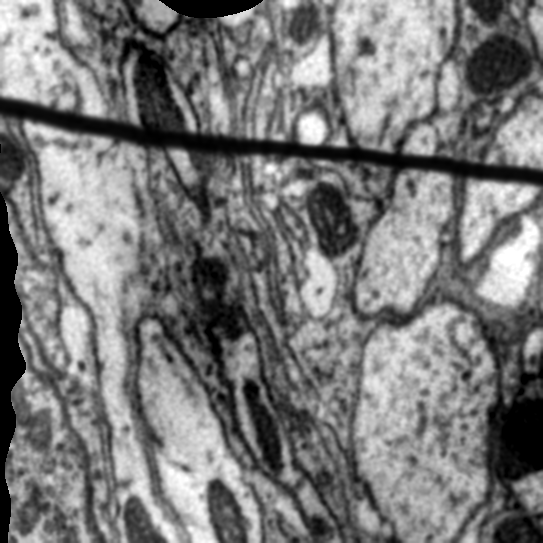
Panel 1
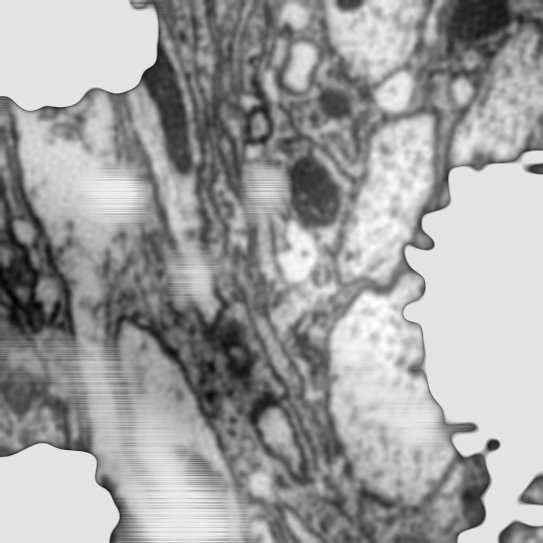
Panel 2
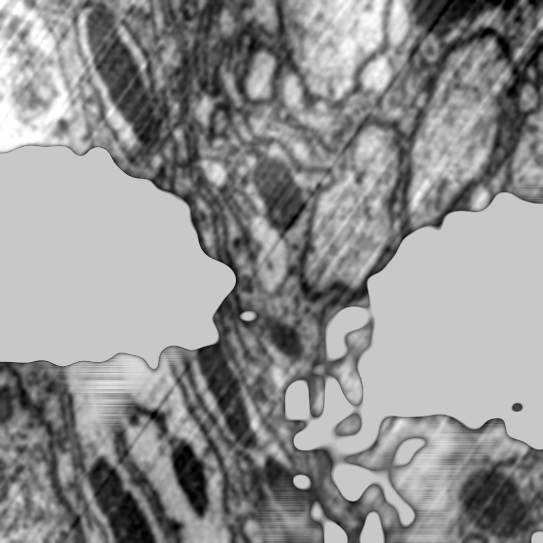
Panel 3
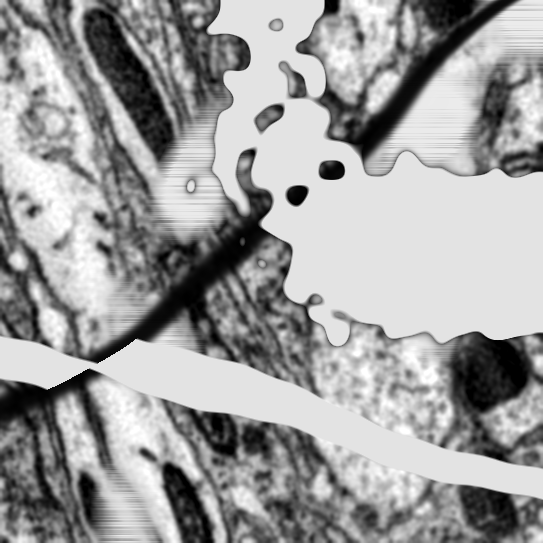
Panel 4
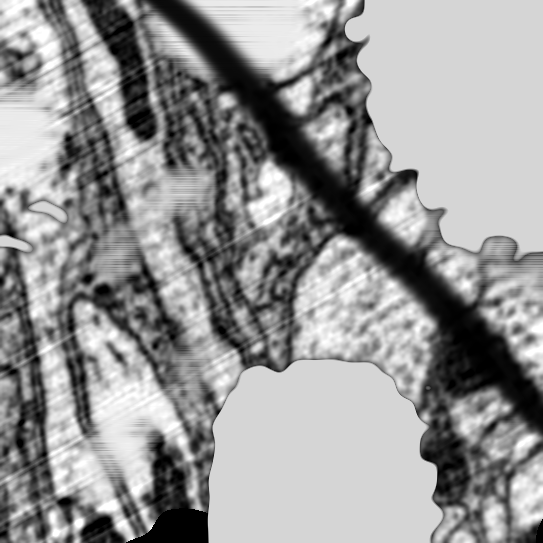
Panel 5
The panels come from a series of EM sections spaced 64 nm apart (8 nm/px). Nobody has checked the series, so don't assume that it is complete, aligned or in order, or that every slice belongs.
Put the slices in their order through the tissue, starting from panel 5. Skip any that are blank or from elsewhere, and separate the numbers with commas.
5, 2, 4, 1, 3

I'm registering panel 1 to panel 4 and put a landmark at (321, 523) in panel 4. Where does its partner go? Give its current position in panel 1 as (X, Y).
(361, 542)

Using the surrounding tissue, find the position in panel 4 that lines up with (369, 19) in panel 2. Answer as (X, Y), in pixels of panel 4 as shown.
(346, 20)

